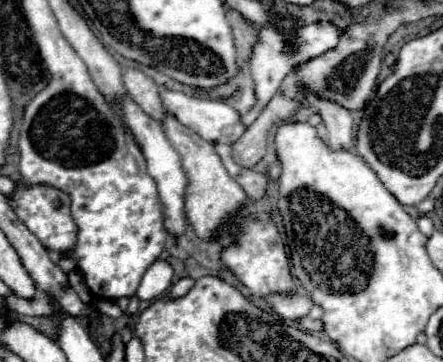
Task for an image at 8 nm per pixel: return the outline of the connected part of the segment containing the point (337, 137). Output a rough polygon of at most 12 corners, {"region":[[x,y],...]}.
{"region":[[315,95],[309,105],[327,127],[327,147],[353,149],[353,117]]}

